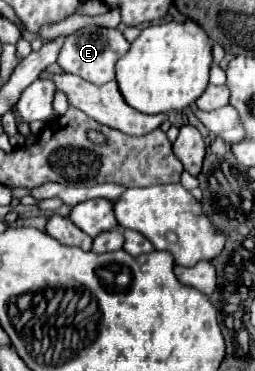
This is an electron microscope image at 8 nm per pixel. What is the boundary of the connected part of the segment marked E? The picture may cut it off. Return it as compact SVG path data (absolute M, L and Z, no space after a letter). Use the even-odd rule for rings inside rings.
M86 26L70 34L60 50L58 64L68 72L76 74L94 84L106 84L116 78L116 62L130 50L130 42L118 28L104 28L104 26Z

